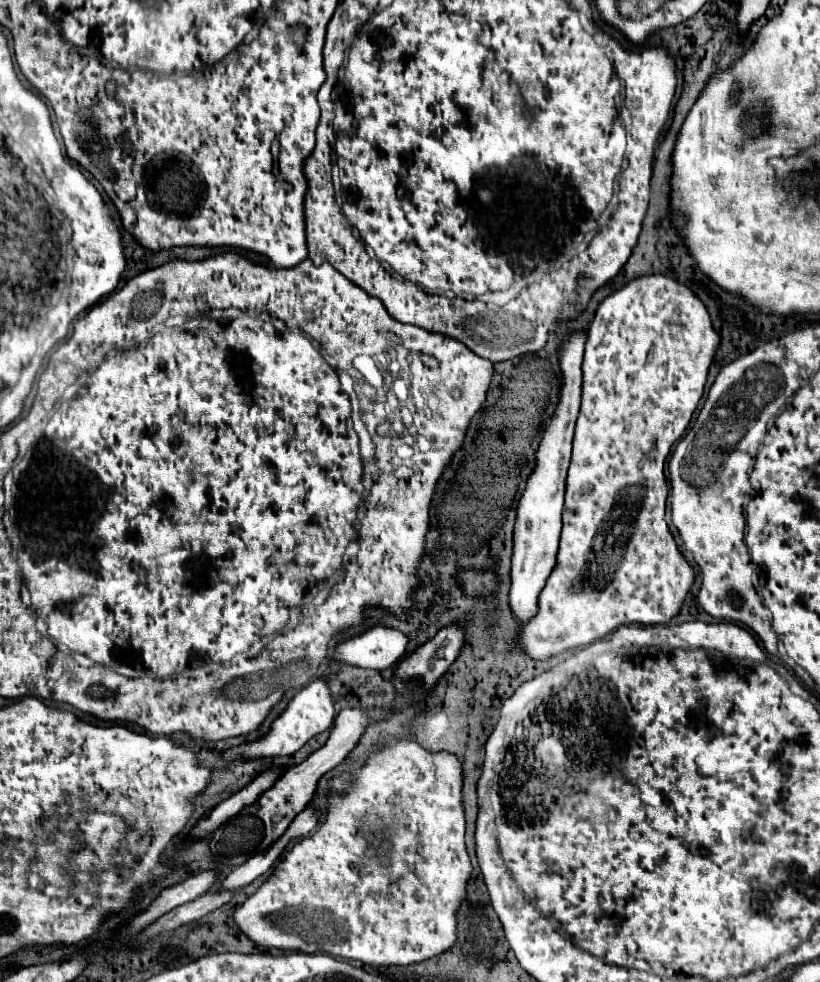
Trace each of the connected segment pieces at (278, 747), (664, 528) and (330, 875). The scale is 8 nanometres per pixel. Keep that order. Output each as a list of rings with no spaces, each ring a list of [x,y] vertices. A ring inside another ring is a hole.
[[[315,680],[309,686],[305,686],[301,692],[297,692],[293,696],[293,700],[289,702],[289,706],[285,708],[285,712],[273,722],[273,728],[267,736],[263,736],[257,742],[249,742],[249,744],[241,744],[235,746],[227,752],[223,752],[225,760],[239,760],[239,758],[261,758],[261,756],[285,756],[285,754],[293,754],[297,752],[309,738],[313,738],[315,734],[327,730],[333,724],[333,704],[331,704],[331,694],[329,688],[323,680]]]
[[[643,276],[635,278],[623,288],[619,288],[615,294],[607,296],[587,332],[587,344],[585,344],[585,358],[583,358],[583,402],[581,402],[581,412],[577,418],[575,426],[575,440],[573,440],[573,458],[571,458],[571,468],[567,476],[567,494],[565,494],[565,508],[563,508],[563,532],[561,532],[561,542],[559,542],[559,552],[557,552],[557,564],[547,579],[547,584],[539,596],[539,612],[529,624],[523,624],[521,632],[521,642],[525,652],[533,660],[545,660],[551,658],[563,650],[571,650],[577,646],[587,646],[593,644],[597,638],[603,638],[605,634],[613,632],[615,628],[631,622],[639,624],[667,624],[677,612],[681,602],[685,600],[693,580],[695,572],[679,552],[667,520],[665,520],[665,502],[667,502],[667,482],[665,482],[665,460],[669,456],[669,448],[673,442],[683,434],[687,428],[699,398],[703,394],[703,386],[707,382],[707,372],[713,362],[715,350],[719,346],[719,334],[713,330],[711,318],[703,306],[703,302],[683,284],[665,278],[665,276]]]
[[[385,737],[384,744],[388,745],[383,746],[377,752],[371,752],[364,765],[351,772],[353,780],[351,773],[331,779],[329,806],[323,824],[311,836],[299,840],[291,848],[291,852],[279,862],[279,866],[269,876],[269,880],[257,890],[257,894],[253,894],[235,912],[235,922],[255,944],[265,946],[265,948],[281,948],[281,950],[295,950],[295,952],[309,952],[309,954],[327,952],[327,954],[335,954],[345,960],[361,960],[361,962],[373,964],[373,966],[379,966],[379,964],[381,966],[391,966],[391,964],[407,966],[413,962],[421,962],[421,960],[439,956],[449,946],[453,946],[457,904],[461,904],[461,900],[465,900],[465,884],[471,876],[471,862],[469,862],[469,856],[465,850],[465,840],[463,840],[465,816],[463,816],[463,806],[461,806],[461,788],[463,788],[461,762],[447,752],[431,754],[431,752],[423,750],[419,744],[415,744],[413,740],[391,740],[391,737]]]

